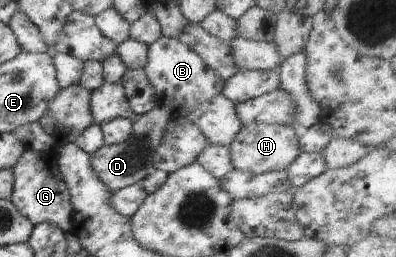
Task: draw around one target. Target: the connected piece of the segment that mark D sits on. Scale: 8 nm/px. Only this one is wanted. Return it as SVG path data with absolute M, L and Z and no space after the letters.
M159 103L152 111L133 119L132 133L126 141L121 141L117 145L104 145L98 151L88 154L96 177L102 181L102 185L108 191L116 192L124 187L137 184L146 175L154 173L154 153L170 125L171 112L168 107Z

